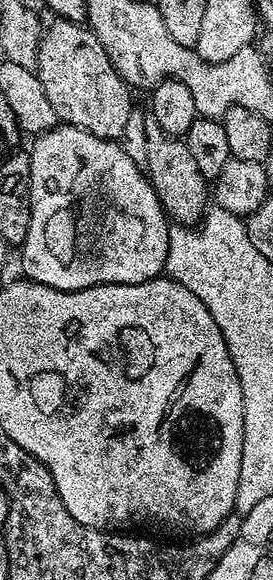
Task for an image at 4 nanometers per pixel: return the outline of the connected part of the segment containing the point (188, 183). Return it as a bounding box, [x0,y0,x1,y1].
[143,117,211,225]

